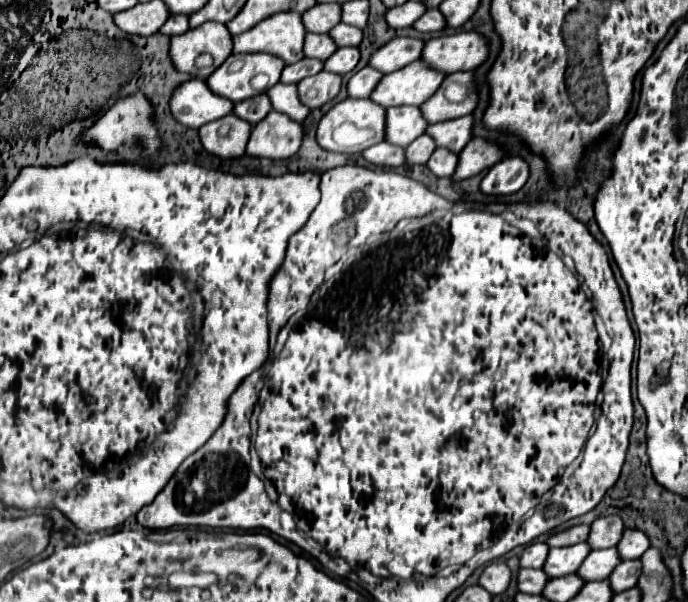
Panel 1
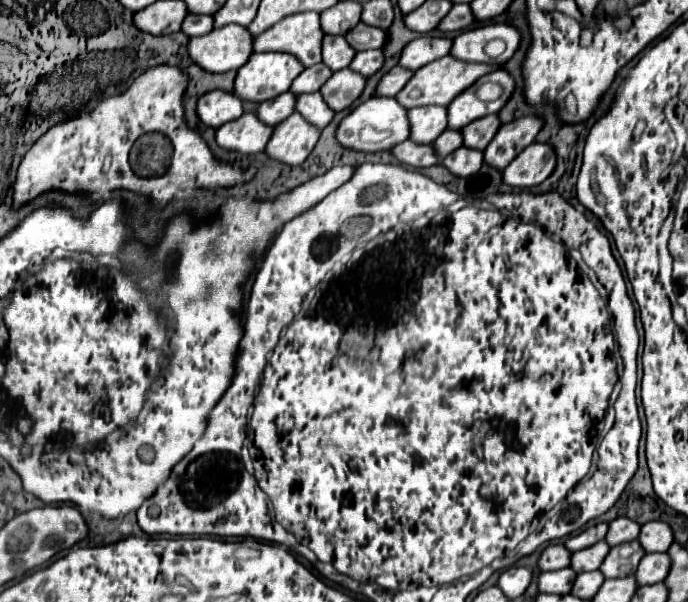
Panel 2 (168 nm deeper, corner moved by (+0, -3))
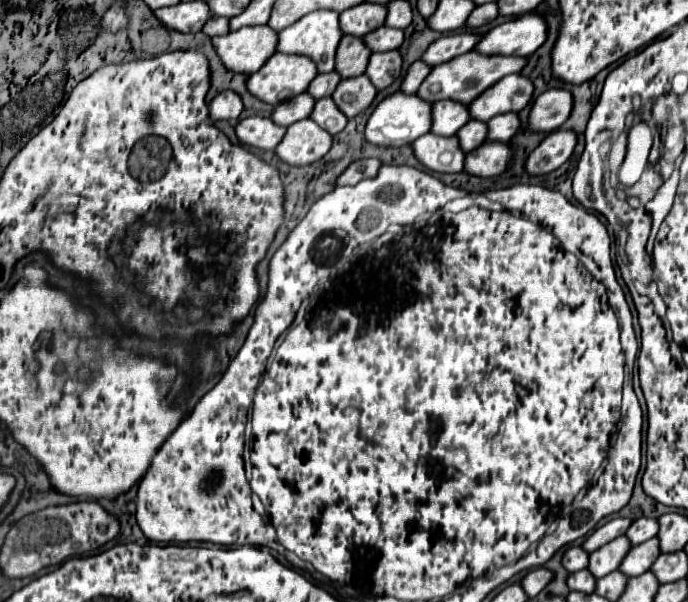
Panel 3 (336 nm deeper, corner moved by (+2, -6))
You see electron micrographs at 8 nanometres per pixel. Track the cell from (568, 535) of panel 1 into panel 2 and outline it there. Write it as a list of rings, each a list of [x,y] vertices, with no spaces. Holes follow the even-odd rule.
[[[596,523],[596,525],[592,525],[592,527],[588,527],[586,531],[582,531],[582,533],[574,535],[574,537],[570,537],[570,539],[566,541],[566,545],[568,545],[568,549],[574,553],[574,551],[580,551],[580,549],[586,549],[586,547],[598,543],[600,539],[606,537],[606,533],[608,533],[608,523]]]

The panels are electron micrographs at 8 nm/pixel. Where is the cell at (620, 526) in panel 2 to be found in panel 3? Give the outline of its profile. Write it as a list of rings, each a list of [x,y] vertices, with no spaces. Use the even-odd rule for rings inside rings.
[[[638,518],[626,530],[626,538],[630,540],[630,544],[642,544],[654,538],[656,532],[658,532],[658,522],[654,518]]]

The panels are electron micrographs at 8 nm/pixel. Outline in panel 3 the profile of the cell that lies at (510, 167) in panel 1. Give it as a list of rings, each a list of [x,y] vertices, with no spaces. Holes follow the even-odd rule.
[[[568,130],[550,132],[526,158],[524,170],[530,176],[544,176],[560,168],[576,146],[576,134]]]

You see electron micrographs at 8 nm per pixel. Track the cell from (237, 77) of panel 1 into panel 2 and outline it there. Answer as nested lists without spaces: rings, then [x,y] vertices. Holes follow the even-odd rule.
[[[254,53],[248,63],[244,67],[238,69],[236,75],[236,85],[234,85],[234,93],[244,99],[244,101],[254,101],[254,103],[262,103],[268,101],[272,97],[278,97],[282,93],[286,93],[292,85],[292,81],[304,71],[304,65],[292,57],[290,53]]]

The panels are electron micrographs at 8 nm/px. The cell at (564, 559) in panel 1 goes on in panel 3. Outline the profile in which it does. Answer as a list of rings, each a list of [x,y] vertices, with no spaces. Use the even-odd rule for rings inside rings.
[[[626,536],[614,538],[610,544],[594,550],[588,560],[590,574],[594,574],[596,578],[602,578],[602,576],[614,572],[620,566],[620,562],[628,550],[630,550],[630,542]]]

